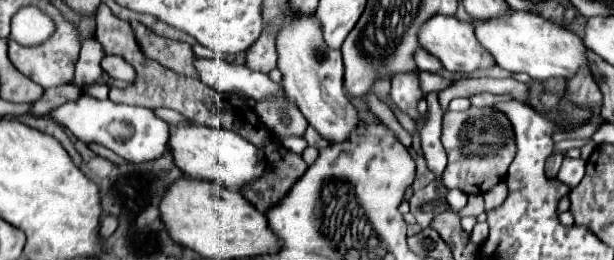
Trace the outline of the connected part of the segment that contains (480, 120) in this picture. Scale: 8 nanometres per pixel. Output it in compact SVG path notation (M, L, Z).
M471 106L463 112L445 112L441 140L449 156L449 164L443 172L443 184L465 194L485 194L505 178L507 168L517 154L511 122L495 106Z

